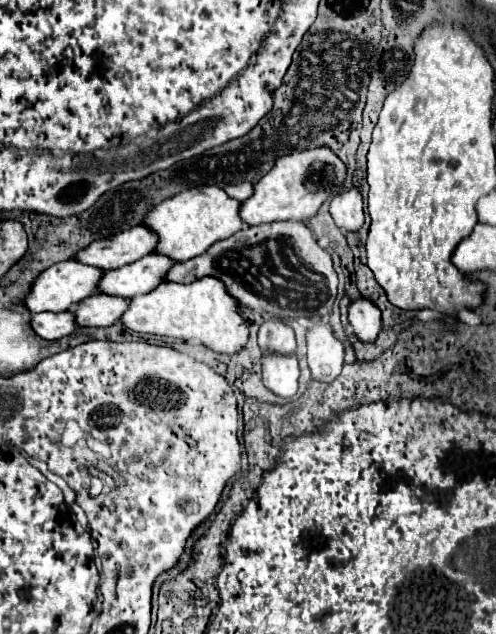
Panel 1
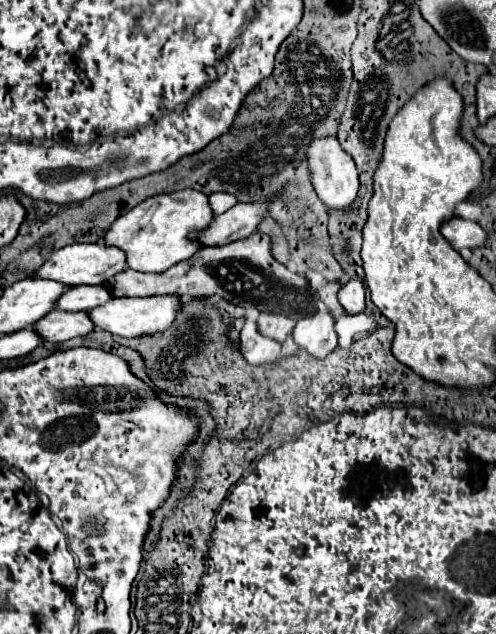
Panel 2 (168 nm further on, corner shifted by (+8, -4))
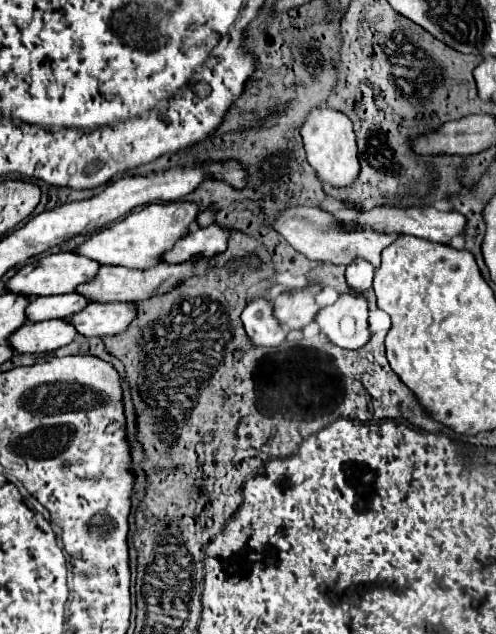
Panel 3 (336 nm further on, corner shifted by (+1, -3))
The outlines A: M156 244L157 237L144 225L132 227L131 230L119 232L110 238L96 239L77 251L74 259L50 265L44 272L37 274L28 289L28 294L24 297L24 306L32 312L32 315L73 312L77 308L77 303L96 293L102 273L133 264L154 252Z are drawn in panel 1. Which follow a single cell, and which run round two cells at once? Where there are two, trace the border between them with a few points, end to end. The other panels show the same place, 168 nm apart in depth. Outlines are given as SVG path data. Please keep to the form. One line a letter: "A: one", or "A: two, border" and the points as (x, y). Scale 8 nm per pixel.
A: two, border (73, 259), (82, 264), (98, 268), (103, 272)

